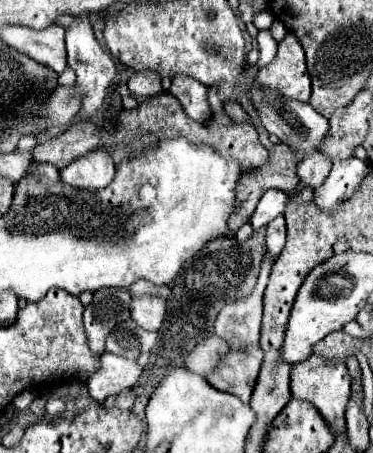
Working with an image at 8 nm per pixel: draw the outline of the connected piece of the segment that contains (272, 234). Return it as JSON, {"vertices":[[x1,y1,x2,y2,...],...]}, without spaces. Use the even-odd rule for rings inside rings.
{"vertices":[[276,217,274,221,270,221,270,225,266,227,266,243,268,243,268,251,278,257,278,253,282,251,286,241,286,221,284,217]]}

